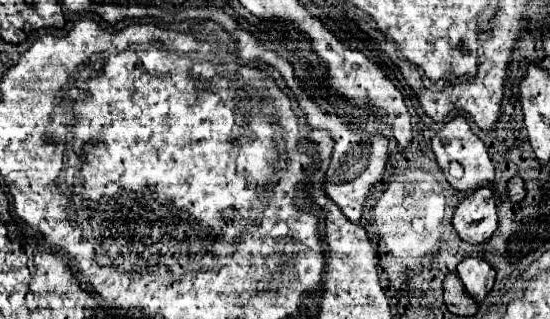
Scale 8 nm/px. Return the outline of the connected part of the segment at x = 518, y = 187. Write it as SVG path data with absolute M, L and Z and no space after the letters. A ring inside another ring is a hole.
M514 177L514 179L508 183L508 199L514 201L514 203L520 203L524 197L526 197L524 181L522 181L520 177Z

